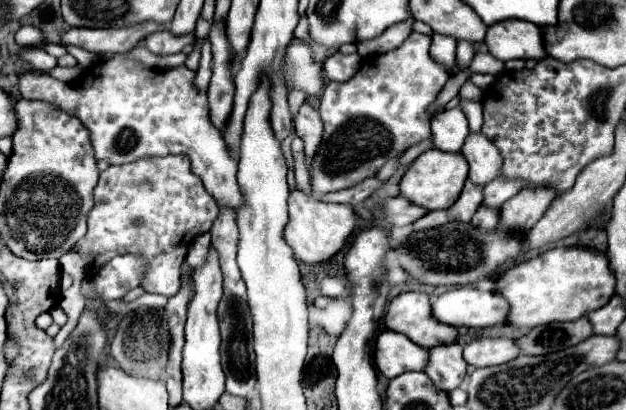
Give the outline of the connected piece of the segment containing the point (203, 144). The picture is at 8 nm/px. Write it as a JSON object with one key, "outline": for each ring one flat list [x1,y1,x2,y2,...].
{"outline":[[114,54,108,60,98,62,82,80,66,84,49,74,35,74,27,71,19,78,19,90,26,100,42,100,66,114,74,114,88,130,96,160,106,160,108,164,126,164,146,156,166,156,166,154,186,154,194,166,194,174,200,176,204,188,216,198,216,202,238,212,242,204,242,190,236,182,238,162,228,154,222,132,210,122,210,108,206,92,194,86,196,72,186,66,152,70,142,62,128,58,126,54]]}

